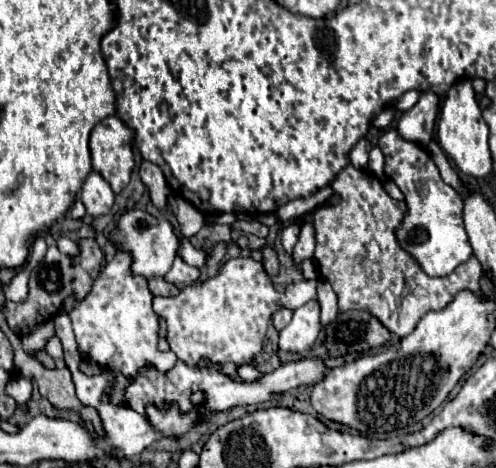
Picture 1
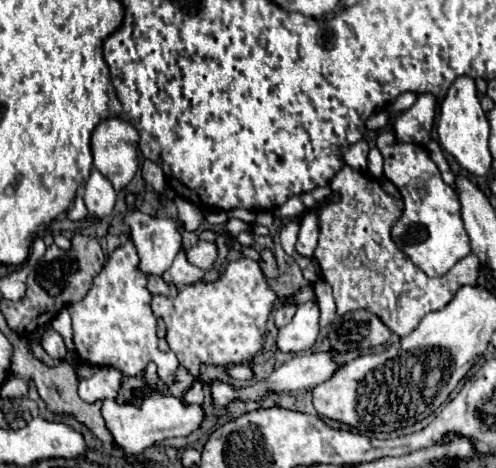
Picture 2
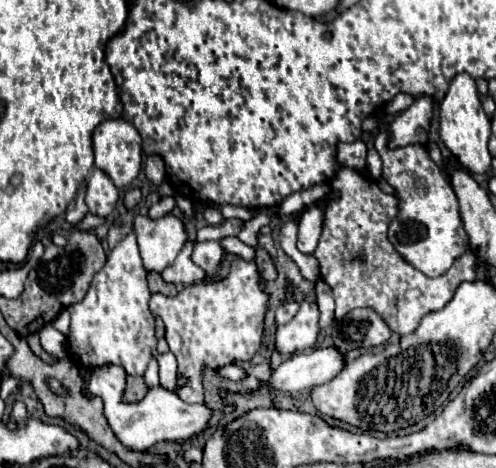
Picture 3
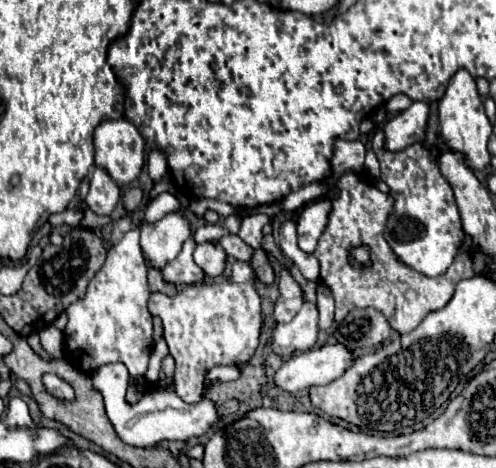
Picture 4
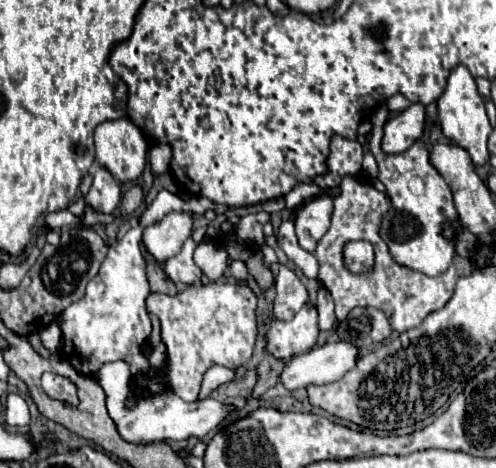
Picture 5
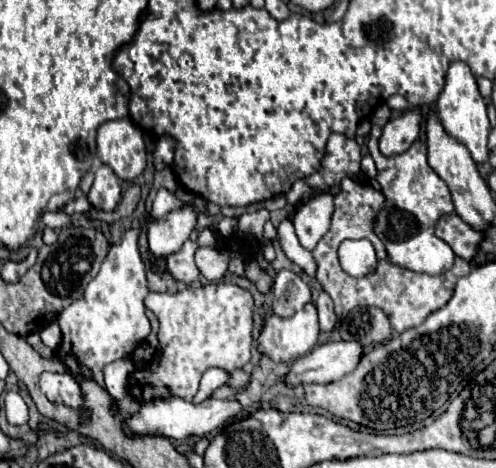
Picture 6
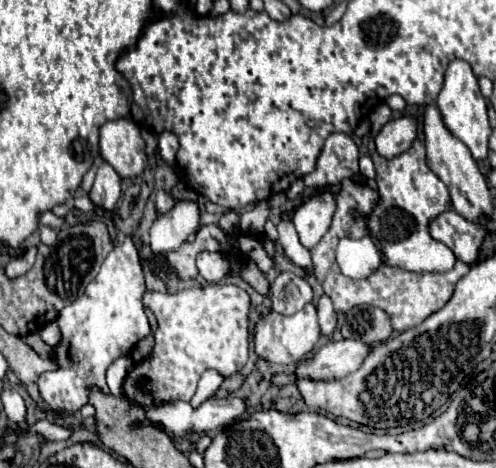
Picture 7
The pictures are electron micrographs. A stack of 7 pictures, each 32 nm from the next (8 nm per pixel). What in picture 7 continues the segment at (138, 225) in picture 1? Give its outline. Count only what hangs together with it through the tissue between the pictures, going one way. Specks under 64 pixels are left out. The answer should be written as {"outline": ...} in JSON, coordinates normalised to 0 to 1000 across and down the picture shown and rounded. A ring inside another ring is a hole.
{"outline":[[[359,427],[343,453],[319,466],[302,487],[302,526],[315,543],[355,534],[403,487],[403,440],[391,427]]]}

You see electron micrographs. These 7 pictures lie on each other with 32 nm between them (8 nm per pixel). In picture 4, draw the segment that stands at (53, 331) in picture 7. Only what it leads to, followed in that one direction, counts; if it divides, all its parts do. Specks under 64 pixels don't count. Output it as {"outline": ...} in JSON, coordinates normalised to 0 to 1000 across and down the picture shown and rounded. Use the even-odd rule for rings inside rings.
{"outline":[[[93,697],[89,705],[81,705],[81,731],[89,739],[89,748],[109,761],[109,765],[121,765],[129,752],[125,752],[125,735],[129,735],[129,714],[109,697]]]}

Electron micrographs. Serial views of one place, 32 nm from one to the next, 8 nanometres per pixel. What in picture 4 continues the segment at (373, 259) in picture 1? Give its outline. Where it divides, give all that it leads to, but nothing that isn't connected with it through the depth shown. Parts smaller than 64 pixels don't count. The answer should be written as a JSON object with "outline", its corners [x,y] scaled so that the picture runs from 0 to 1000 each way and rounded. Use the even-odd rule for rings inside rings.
{"outline":[[[698,368],[681,389],[681,423],[669,427],[669,453],[661,462],[661,487],[641,513],[633,547],[645,560],[645,598],[669,620],[677,641],[677,688],[694,684],[694,675],[710,658],[738,658],[750,654],[766,662],[786,697],[819,714],[835,705],[855,675],[875,662],[887,662],[903,650],[915,628],[919,603],[931,594],[956,590],[952,551],[948,543],[923,543],[903,581],[887,585],[883,594],[863,594],[819,564],[802,560],[794,538],[786,534],[782,517],[774,513],[774,474],[790,453],[790,423],[770,415],[750,385],[726,380],[722,372]],[[718,521],[742,521],[750,530],[750,568],[746,573],[710,573],[698,556],[702,530]]]}

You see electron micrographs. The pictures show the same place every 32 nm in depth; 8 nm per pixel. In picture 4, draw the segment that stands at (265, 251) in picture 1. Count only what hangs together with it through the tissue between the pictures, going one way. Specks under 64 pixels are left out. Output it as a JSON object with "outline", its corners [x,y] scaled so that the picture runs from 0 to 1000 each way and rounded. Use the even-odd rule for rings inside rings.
{"outline":[[[528,530],[512,534],[512,547],[508,547],[508,556],[504,556],[504,568],[508,568],[516,594],[520,594],[528,607],[544,611],[544,607],[552,603],[552,577],[548,577],[548,568],[544,568],[544,560],[540,560],[540,551],[536,551],[536,538],[532,538]]]}

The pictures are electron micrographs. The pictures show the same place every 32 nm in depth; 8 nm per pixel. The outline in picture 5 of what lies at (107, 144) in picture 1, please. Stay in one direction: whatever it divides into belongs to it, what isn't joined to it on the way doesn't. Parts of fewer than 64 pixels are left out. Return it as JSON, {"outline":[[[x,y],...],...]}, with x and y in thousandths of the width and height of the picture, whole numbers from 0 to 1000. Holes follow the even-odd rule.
{"outline":[[[242,252],[206,261],[190,282],[190,299],[194,342],[242,389],[266,389],[286,372],[294,355],[298,308],[266,256]]]}

